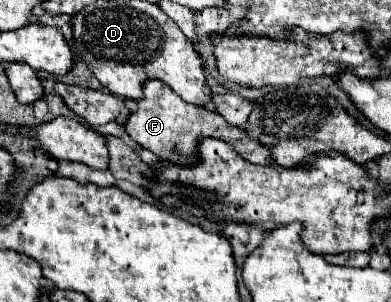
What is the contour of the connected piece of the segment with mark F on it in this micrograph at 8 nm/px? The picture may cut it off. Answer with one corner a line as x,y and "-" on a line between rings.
158,79
144,81
144,97
138,99
136,103
138,103
138,109
130,113
128,121
124,123
124,129
138,145
150,149
160,159
168,159
172,163
194,163
196,141
200,137
214,137
232,145
238,155
242,155
244,159
252,163
262,163
262,165
272,163
268,149
258,139
250,139
244,129
226,123
226,119
218,115
216,111
206,111
198,105
184,103
166,83

